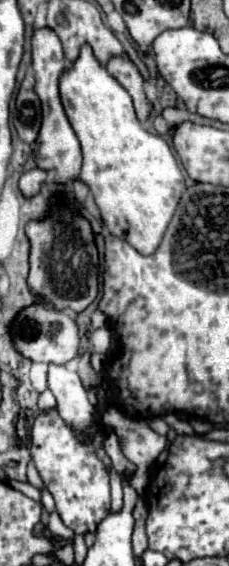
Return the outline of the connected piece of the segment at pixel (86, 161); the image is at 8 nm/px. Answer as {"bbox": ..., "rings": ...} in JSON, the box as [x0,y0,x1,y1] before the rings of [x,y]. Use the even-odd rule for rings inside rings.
{"bbox":[60,44,184,256],"rings":[[[84,44],[78,60],[60,78],[60,96],[68,120],[82,146],[80,180],[88,184],[110,234],[150,256],[160,246],[184,186],[184,174],[158,134],[146,132],[134,112],[132,98]]]}

